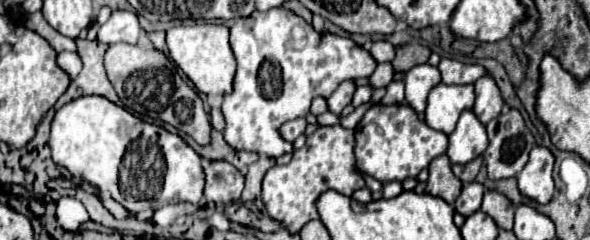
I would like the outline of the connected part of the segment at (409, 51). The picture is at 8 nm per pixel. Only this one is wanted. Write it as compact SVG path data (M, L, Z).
M403 44L397 48L397 56L393 60L393 68L395 70L409 70L417 64L427 62L431 50L423 44Z

